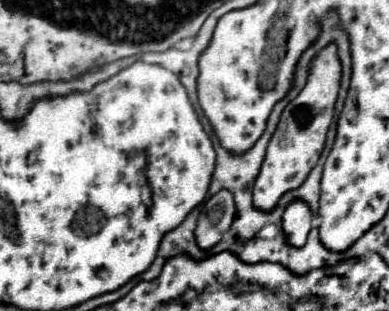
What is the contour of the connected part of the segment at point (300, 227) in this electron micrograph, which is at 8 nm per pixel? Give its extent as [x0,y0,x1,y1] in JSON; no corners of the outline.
[282,201,312,247]

